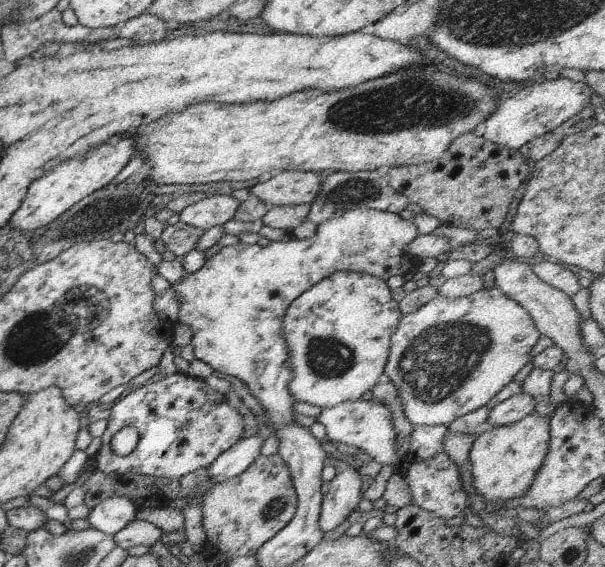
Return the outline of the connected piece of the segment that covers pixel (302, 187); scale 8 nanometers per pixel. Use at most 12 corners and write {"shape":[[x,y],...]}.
{"shape":[[289,170],[250,188],[268,207],[307,204],[325,174]]}

